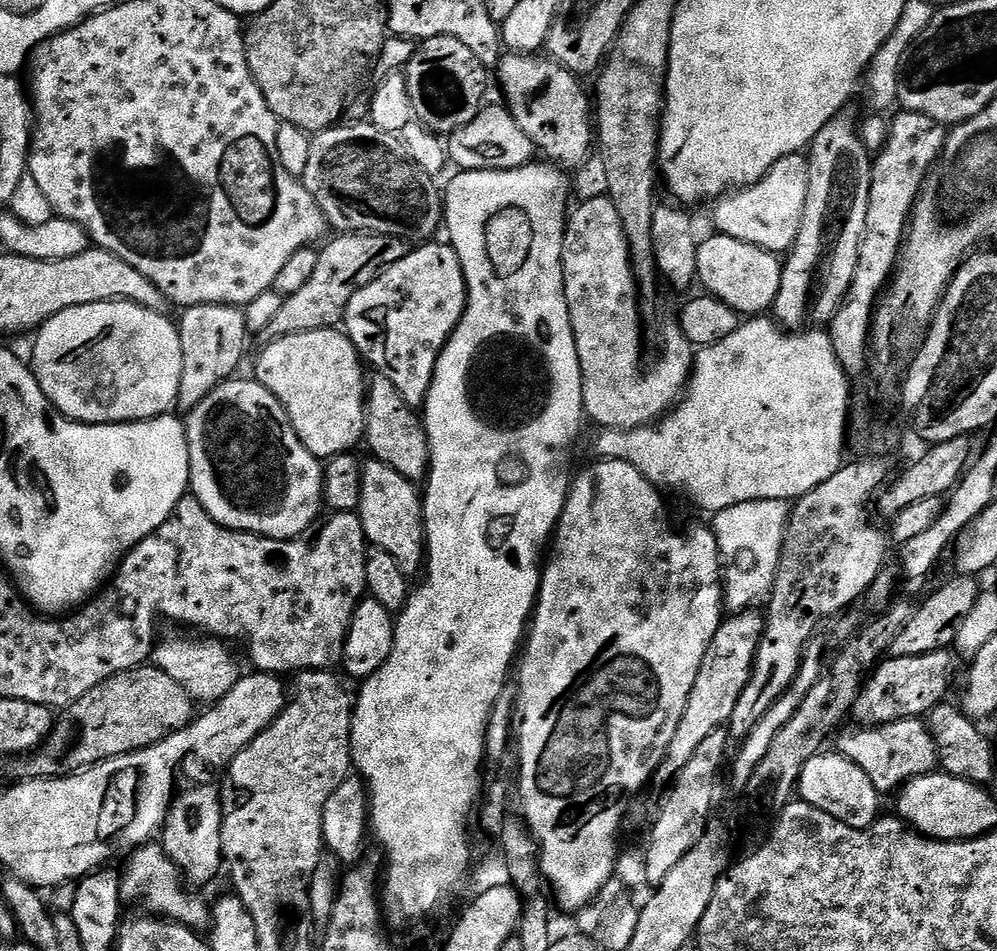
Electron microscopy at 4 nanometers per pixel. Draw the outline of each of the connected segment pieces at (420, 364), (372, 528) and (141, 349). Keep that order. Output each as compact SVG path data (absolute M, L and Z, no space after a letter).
M424 242L413 247L406 254L406 258L384 268L369 284L358 289L346 306L342 321L343 331L361 357L369 365L372 363L379 375L390 378L394 390L398 390L404 401L415 409L419 409L428 397L432 375L436 369L436 359L448 345L452 331L458 326L464 307L468 305L468 287L464 281L464 271L458 254L451 244L436 243Z
M365 459L362 464L362 492L358 515L364 527L364 537L374 548L386 550L394 562L410 578L415 577L426 563L426 541L424 539L424 506L421 493L413 481L398 470L390 470L380 460Z
M107 300L94 302L90 306L74 306L70 310L62 310L62 314L54 314L35 333L36 345L32 348L30 367L36 373L38 382L46 394L49 404L67 420L77 420L79 424L132 424L136 420L153 420L156 416L163 416L173 407L178 398L178 386L182 382L182 342L180 329L175 323L167 320L164 312L155 312L129 300Z

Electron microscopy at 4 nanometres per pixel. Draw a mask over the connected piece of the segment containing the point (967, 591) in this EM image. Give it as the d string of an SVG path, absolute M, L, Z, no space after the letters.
M953 575L953 580L948 580L937 592L932 592L919 605L912 609L912 617L898 630L892 640L890 649L892 656L910 658L918 654L930 654L934 650L943 648L951 649L956 635L964 628L968 615L976 608L980 600L980 580L975 576Z

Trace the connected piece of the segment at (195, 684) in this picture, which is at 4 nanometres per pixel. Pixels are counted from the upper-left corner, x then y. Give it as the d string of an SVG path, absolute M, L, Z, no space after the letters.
M168 638L157 641L150 657L151 665L162 670L182 686L197 703L213 704L220 701L234 688L242 675L229 648L218 638Z

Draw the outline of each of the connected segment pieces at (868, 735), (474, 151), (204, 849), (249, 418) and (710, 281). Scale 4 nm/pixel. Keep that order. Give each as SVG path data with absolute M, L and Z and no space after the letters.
M923 719L851 727L848 729L845 727L835 737L835 740L837 739L836 744L834 740L835 751L841 756L850 758L850 762L862 766L862 770L866 770L870 782L874 782L874 786L880 793L895 793L906 781L916 776L925 776L927 772L937 771L936 744L932 741L928 725Z
M481 107L480 113L466 126L452 133L446 140L448 159L457 169L473 172L474 170L510 170L520 168L523 164L533 163L534 146L526 134L522 134L522 126L514 122L507 107Z
M215 787L188 788L182 792L173 799L168 817L164 819L162 829L164 853L176 863L180 875L189 885L208 884L219 872L221 875L224 859L220 794Z
M255 378L240 379L225 380L223 384L210 390L210 394L206 394L206 398L202 398L202 402L198 402L198 406L187 409L184 429L190 450L190 478L188 479L190 492L191 495L198 498L198 502L202 502L206 514L210 514L210 518L214 518L214 522L218 522L224 528L233 528L235 532L253 532L255 536L265 536L271 540L293 540L296 536L301 536L321 515L324 504L324 470L321 461L314 454L310 454L310 450L306 450L306 446L302 446L294 426L288 421L286 410L280 405L278 398L274 394L270 394L270 390L266 390L266 386L262 386L259 380Z
M712 234L709 240L701 239L698 250L697 281L707 295L726 302L741 317L756 318L773 307L782 282L782 260L777 253L767 252L765 248L750 242L738 242L738 238Z

